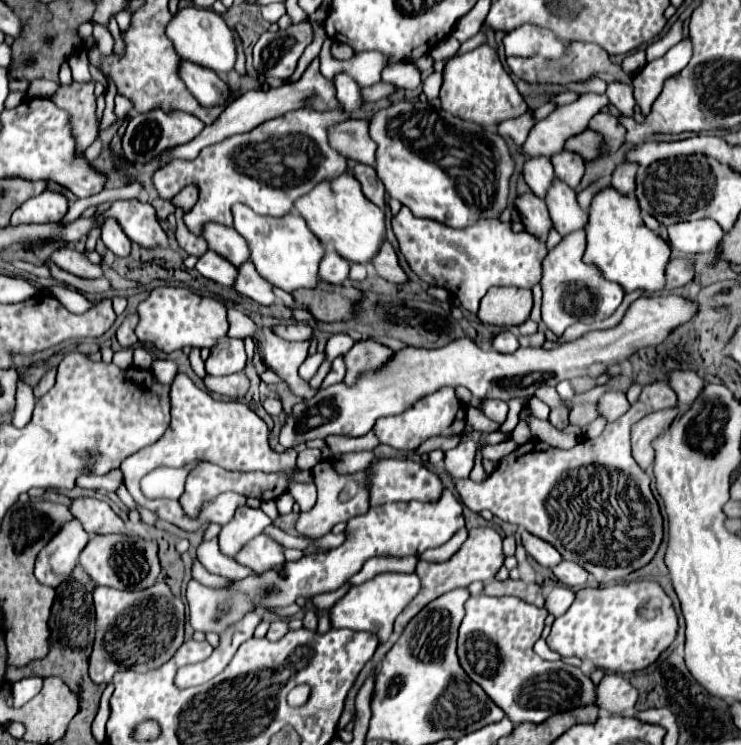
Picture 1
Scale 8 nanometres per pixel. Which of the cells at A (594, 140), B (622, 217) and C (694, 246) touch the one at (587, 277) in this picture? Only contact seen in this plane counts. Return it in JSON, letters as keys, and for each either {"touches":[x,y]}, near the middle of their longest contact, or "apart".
{"A":"apart","B":{"touches":[596,268]},"C":"apart"}

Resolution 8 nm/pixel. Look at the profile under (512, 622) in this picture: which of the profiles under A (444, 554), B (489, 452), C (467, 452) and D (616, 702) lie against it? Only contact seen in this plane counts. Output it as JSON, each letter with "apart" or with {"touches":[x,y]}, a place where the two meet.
{"A":"apart","B":"apart","C":"apart","D":{"touches":[596,695]}}

